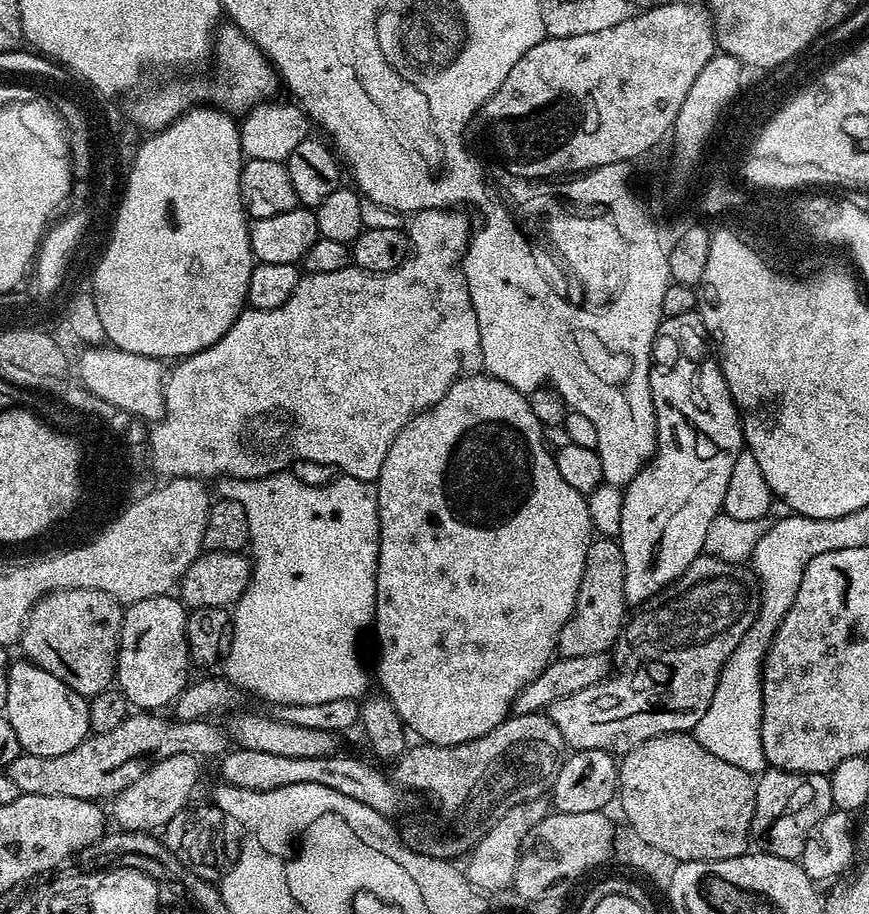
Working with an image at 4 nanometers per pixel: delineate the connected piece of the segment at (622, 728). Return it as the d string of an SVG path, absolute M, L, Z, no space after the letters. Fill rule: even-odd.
M701 554L669 588L639 605L637 612L640 613L627 621L618 648L620 660L618 656L615 674L598 682L598 686L570 694L570 698L558 698L546 714L554 726L558 726L565 745L572 750L623 754L655 736L671 732L691 733L696 724L702 722L702 714L706 714L710 698L714 698L718 678L756 621L759 609L760 585L755 572L739 564L722 562L717 556Z

